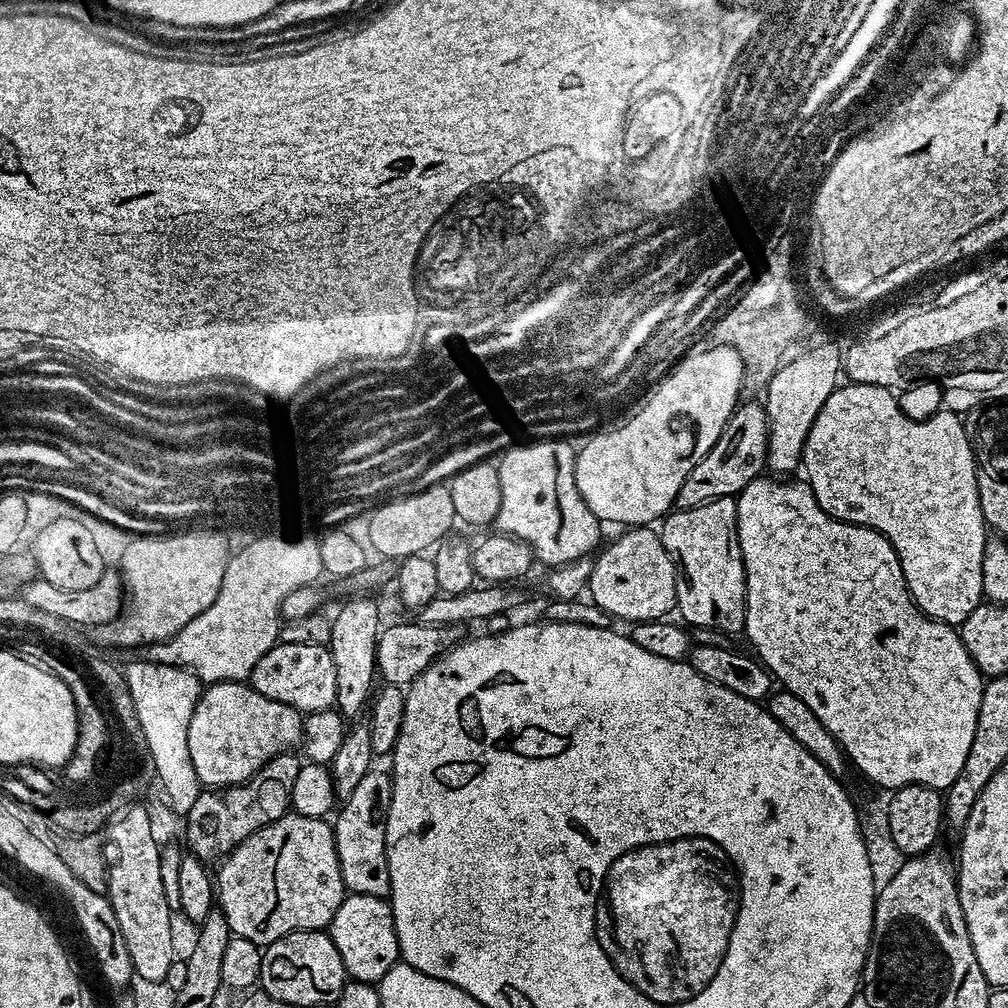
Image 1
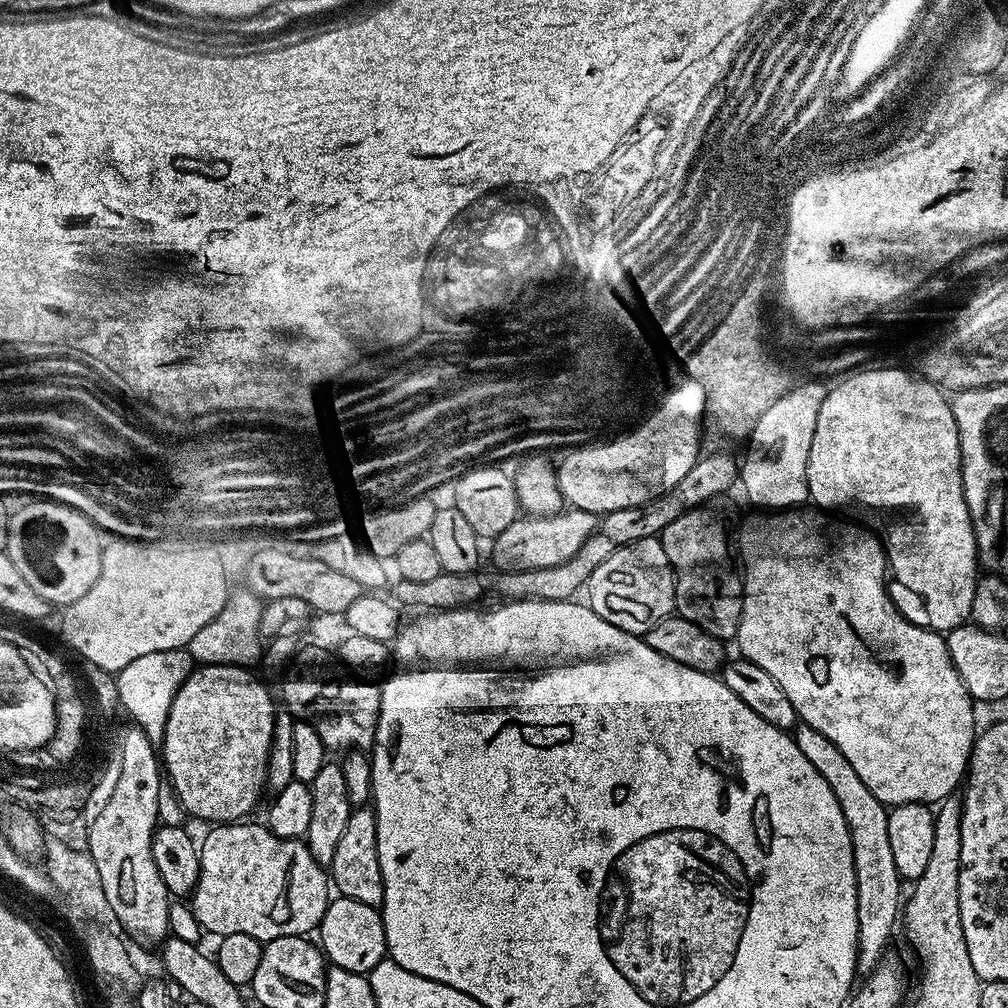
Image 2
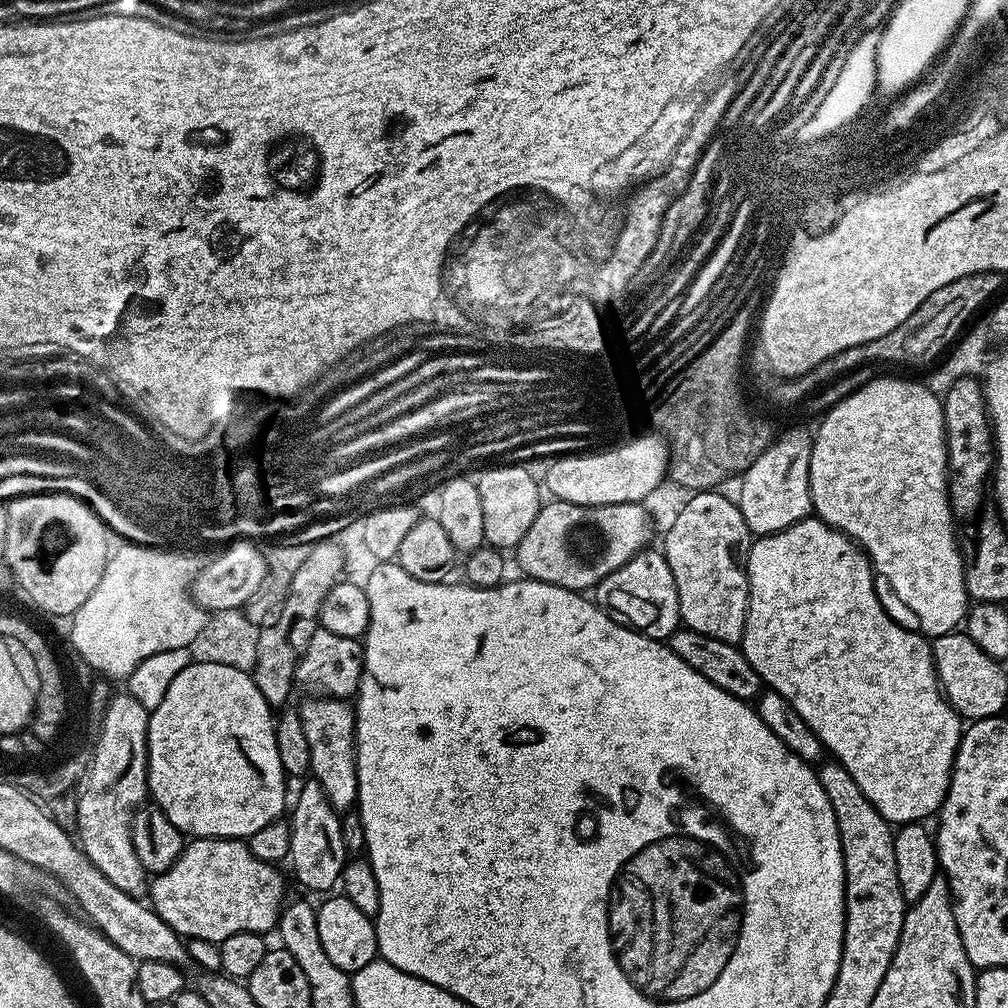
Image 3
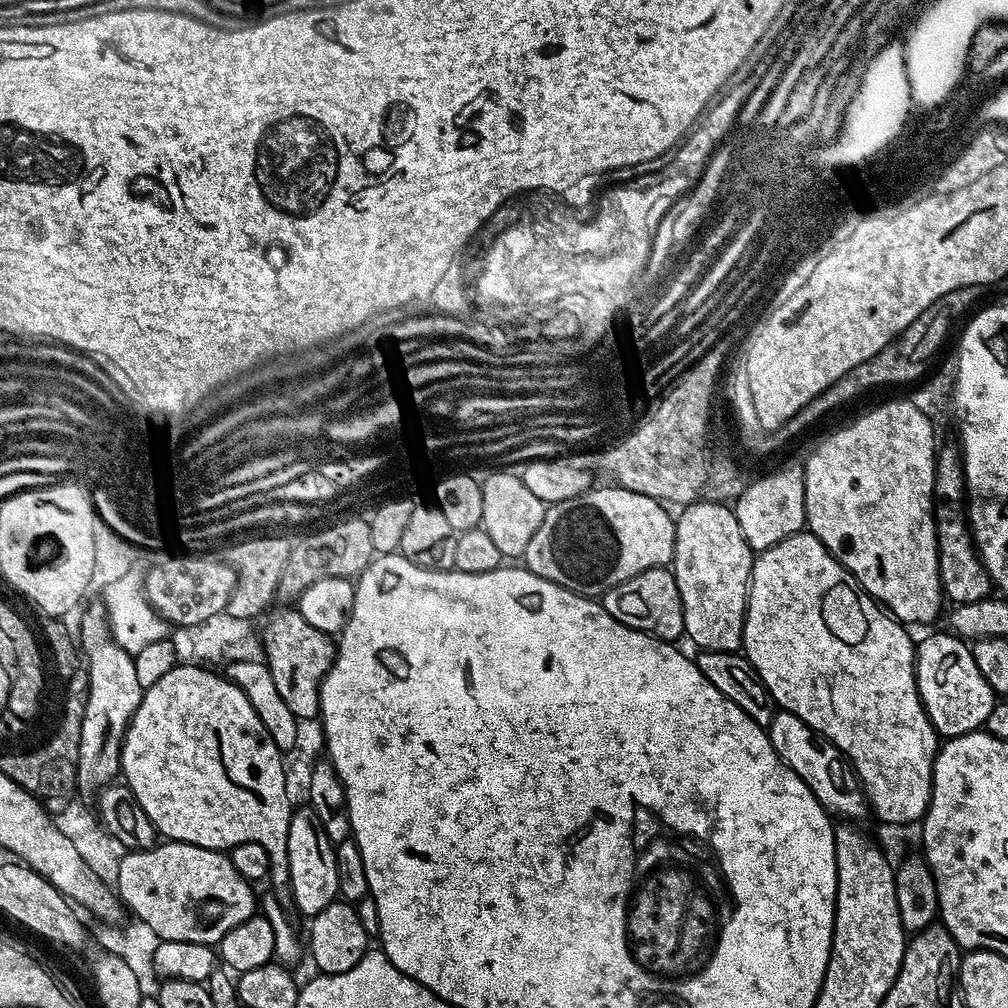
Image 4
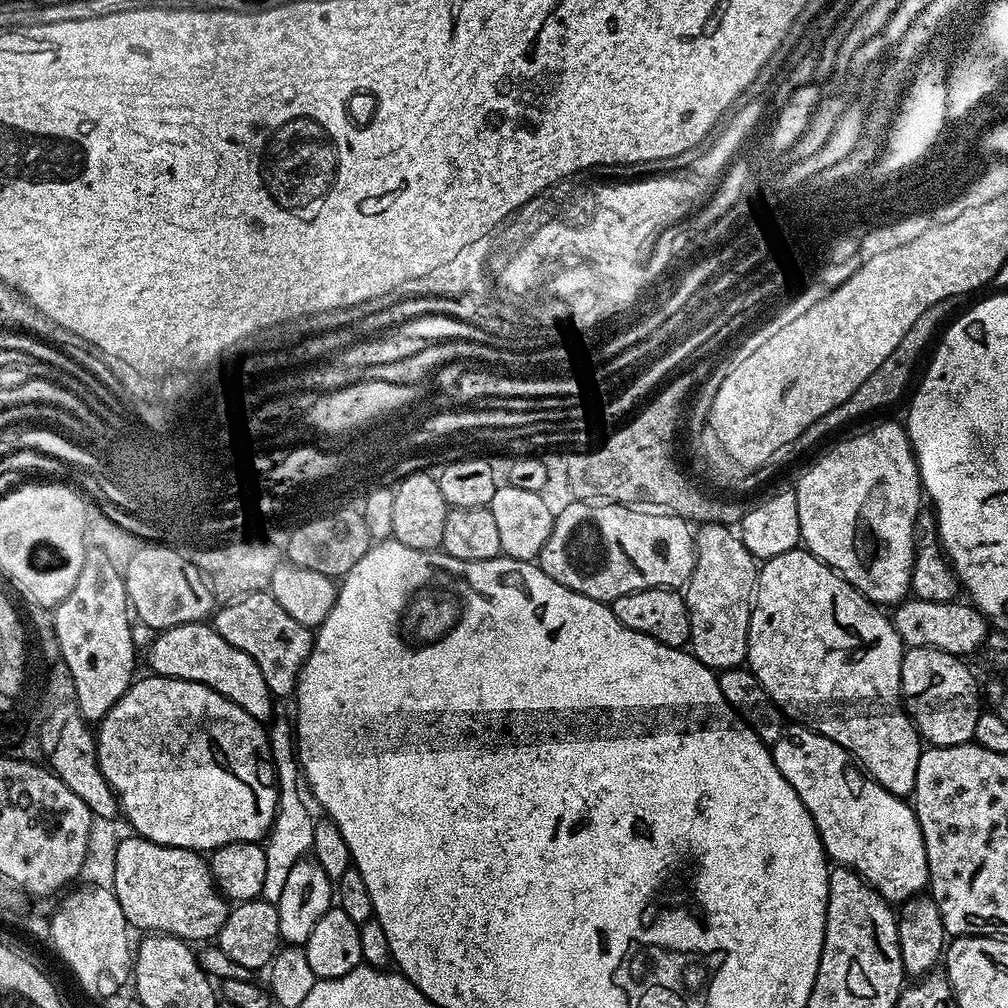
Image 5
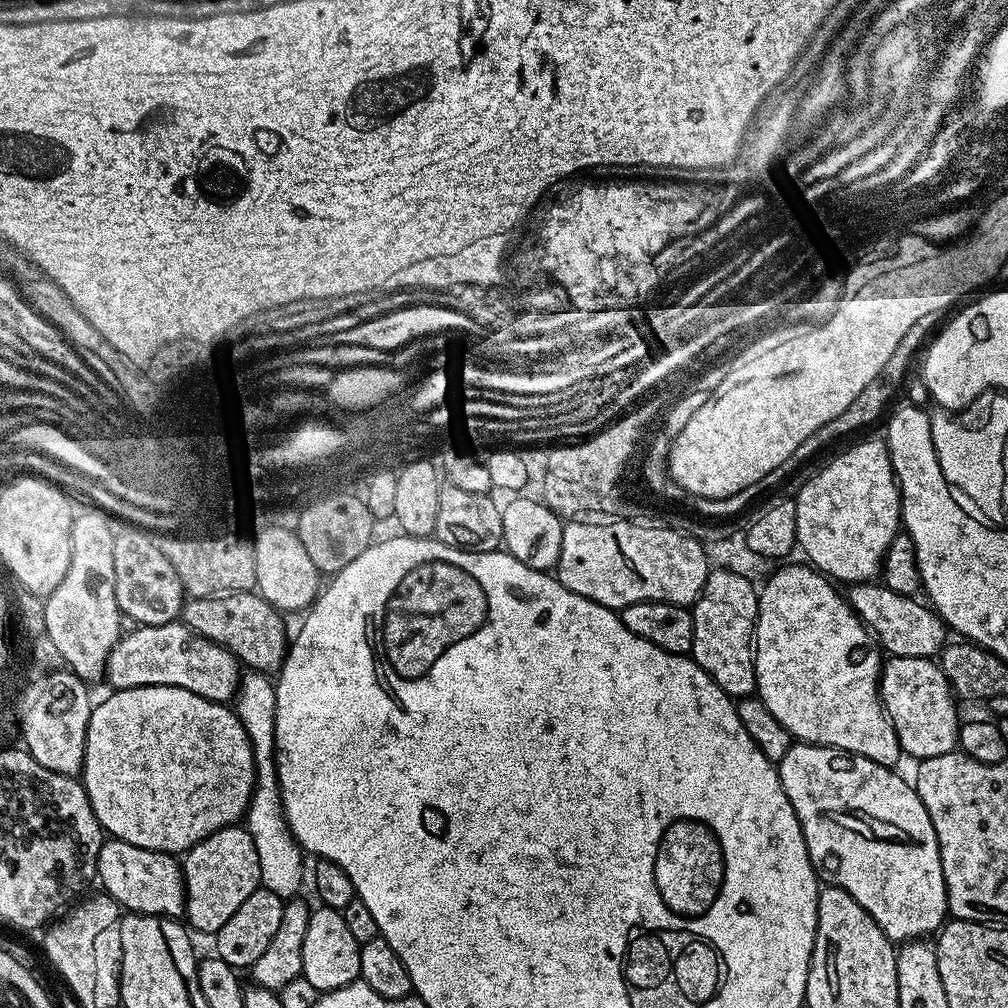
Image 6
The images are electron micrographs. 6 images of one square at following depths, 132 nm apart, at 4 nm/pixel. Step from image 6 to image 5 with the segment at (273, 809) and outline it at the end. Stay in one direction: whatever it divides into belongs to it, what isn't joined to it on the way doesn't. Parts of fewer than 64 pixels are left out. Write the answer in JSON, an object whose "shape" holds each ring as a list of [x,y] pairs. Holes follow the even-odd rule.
{"shape":[[[277,715],[271,721],[268,741],[272,747],[271,761],[276,767],[276,787],[280,797],[276,803],[274,822],[262,844],[266,854],[266,878],[262,882],[262,890],[260,891],[260,896],[274,905],[282,898],[282,886],[286,886],[286,877],[290,875],[290,870],[294,870],[294,866],[299,860],[305,859],[311,853],[314,830],[316,829],[316,820],[314,815],[312,816],[311,810],[308,809],[309,801],[307,799],[304,801],[300,797],[302,773],[298,767],[294,728],[289,717],[287,720],[286,717],[279,716]]]}

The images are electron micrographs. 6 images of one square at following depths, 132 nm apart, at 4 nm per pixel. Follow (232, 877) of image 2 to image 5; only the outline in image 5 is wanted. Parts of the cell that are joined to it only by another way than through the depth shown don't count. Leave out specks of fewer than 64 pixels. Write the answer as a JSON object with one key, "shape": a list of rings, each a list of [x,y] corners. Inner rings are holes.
{"shape":[[[135,834],[117,847],[111,892],[133,929],[148,928],[144,930],[189,942],[219,937],[230,911],[229,901],[214,882],[209,861],[201,853],[155,844]]]}

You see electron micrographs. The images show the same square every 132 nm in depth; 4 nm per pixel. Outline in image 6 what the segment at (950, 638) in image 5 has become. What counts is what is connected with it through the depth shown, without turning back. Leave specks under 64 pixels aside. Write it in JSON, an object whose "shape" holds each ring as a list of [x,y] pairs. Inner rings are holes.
{"shape":[[[880,582],[853,584],[847,589],[848,605],[856,611],[856,617],[868,627],[876,637],[881,649],[888,656],[905,656],[906,658],[939,657],[946,643],[946,625],[935,610],[916,596],[904,596],[885,588]]]}

